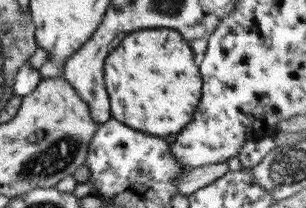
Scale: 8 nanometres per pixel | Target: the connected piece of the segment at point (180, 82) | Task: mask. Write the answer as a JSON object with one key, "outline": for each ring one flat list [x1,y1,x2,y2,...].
{"outline":[[148,28,127,33,120,44,105,56,104,86,110,100,111,118,124,126,149,134,165,137,175,135,190,122,201,97,201,74,192,59,189,41,177,30]]}

